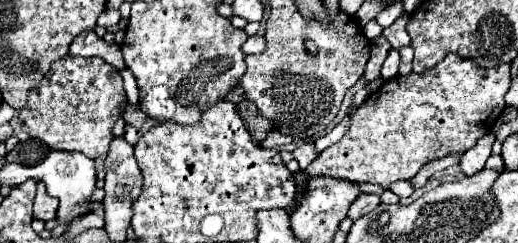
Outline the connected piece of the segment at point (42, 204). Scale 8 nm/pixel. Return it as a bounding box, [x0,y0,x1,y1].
[33,183,59,221]

